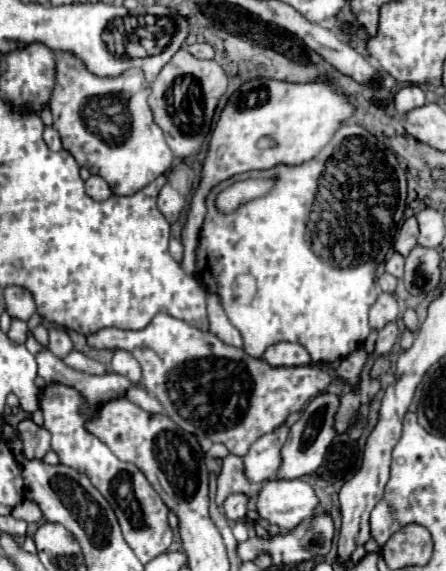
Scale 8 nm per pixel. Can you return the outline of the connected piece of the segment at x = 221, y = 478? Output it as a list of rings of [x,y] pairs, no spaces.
[[[226,455],[222,459],[222,471],[218,475],[218,493],[216,503],[222,507],[224,499],[232,493],[250,493],[254,487],[244,475],[244,463],[238,455]]]

